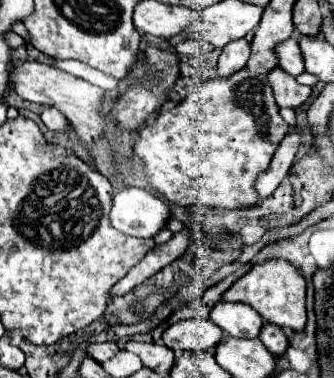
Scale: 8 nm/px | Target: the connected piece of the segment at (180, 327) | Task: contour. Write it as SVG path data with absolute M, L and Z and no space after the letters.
M184 319L170 325L162 341L172 351L212 351L222 337L222 331L210 319Z

